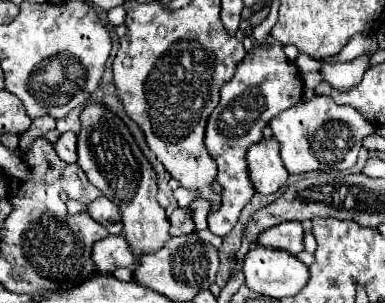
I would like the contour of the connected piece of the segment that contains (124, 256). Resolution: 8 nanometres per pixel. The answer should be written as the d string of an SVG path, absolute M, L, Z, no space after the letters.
M110 235L94 245L92 259L98 273L112 273L118 267L132 267L138 263L128 241L122 235Z

